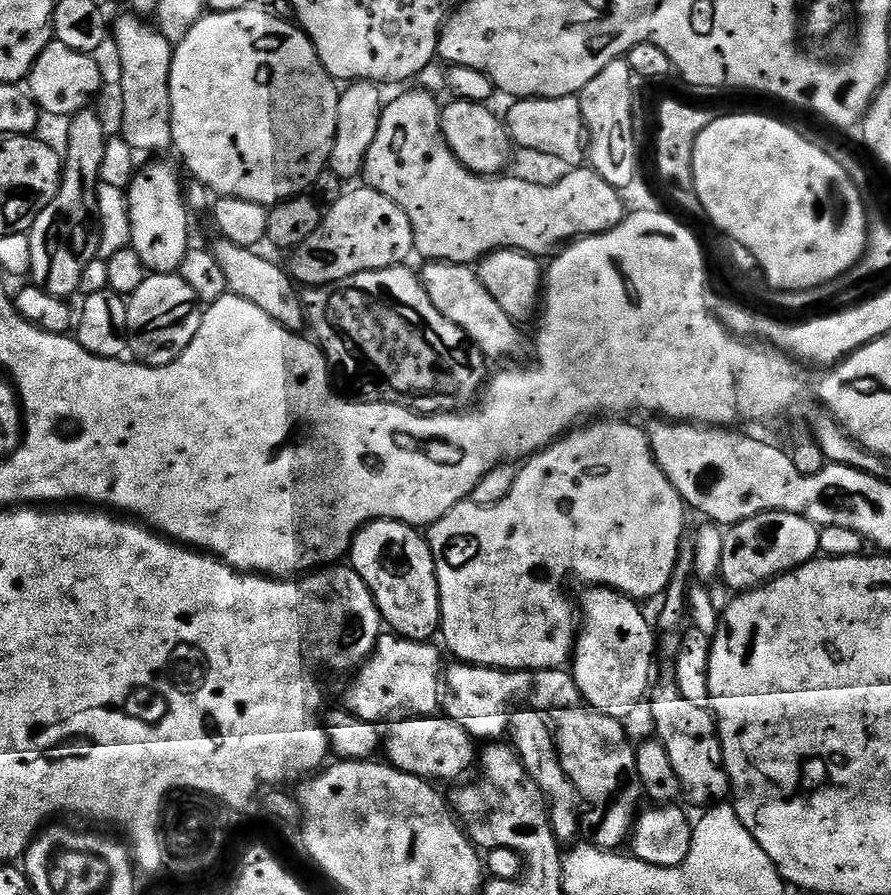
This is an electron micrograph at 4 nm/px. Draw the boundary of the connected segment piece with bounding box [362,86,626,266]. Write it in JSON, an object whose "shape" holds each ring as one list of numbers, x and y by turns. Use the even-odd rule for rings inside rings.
{"shape":[[414,86,393,100,389,99,384,105,384,113,368,153,364,155,363,183,402,206,406,218,410,218,412,246,417,257,424,256,425,261,441,260,472,266,499,248,516,248,530,256,544,258,565,242,609,232,624,221,626,207,620,197,623,196,621,189,610,186,610,182,606,182,606,178,602,178,591,166,576,168,553,184,535,184,532,180,509,174,480,176,471,172,466,165,458,162,442,134,442,104,436,100,433,93,420,86]]}

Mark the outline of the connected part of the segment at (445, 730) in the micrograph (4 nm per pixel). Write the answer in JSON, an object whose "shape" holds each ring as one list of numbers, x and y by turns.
{"shape":[[411,714,405,715,403,718,396,718,391,721,386,727,383,729,382,732,382,752,385,756,387,763,391,764,393,768,398,769,400,772,405,772,406,774,410,774,411,776,421,776,423,780,427,780,429,782,437,782,436,780,456,780,459,781,461,778,459,776,464,776,467,774,468,771,473,771,474,765,477,763,478,760,478,744,474,737,471,736,465,728,462,726,458,726,458,722,454,722,453,720,449,720,447,716,443,714,437,714,434,716,414,716]]}

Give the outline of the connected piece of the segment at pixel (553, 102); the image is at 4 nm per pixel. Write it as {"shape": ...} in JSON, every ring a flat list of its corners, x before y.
{"shape":[[530,96,512,102,506,115,508,135,515,147,529,148,544,156,557,156,560,160,576,160,586,152,586,129,579,96,546,98]]}

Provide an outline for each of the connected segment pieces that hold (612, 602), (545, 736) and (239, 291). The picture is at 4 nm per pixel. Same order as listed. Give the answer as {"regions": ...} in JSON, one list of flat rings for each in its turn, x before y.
{"regions":[[[592,586,585,592,588,593,581,598,580,604,578,600,578,631,570,671,581,699,589,707,608,717,626,720,649,691,657,633,653,621,651,624,644,617,640,609,643,607,631,596,603,586]],[[521,707,509,715,507,735,510,737,512,747,520,753,520,758,527,766,528,773,534,778,534,782,538,782,542,794,548,799,548,813,554,830,554,838,559,840,561,845,568,846,579,834,580,824,582,828,582,812,580,816,582,801,580,795,576,793,576,788,570,782,566,770,562,770,553,729,549,721,547,724,544,719,541,713,531,707]],[[216,238,216,241,210,244,210,250,218,266,222,266,222,274,226,274,228,292,231,295,246,298,246,302,254,302,254,306,270,314,274,322,278,322,290,332,299,333,300,327,305,327,306,317,301,289,281,265,280,269,274,261,259,256,256,248,243,248,223,238]]]}

